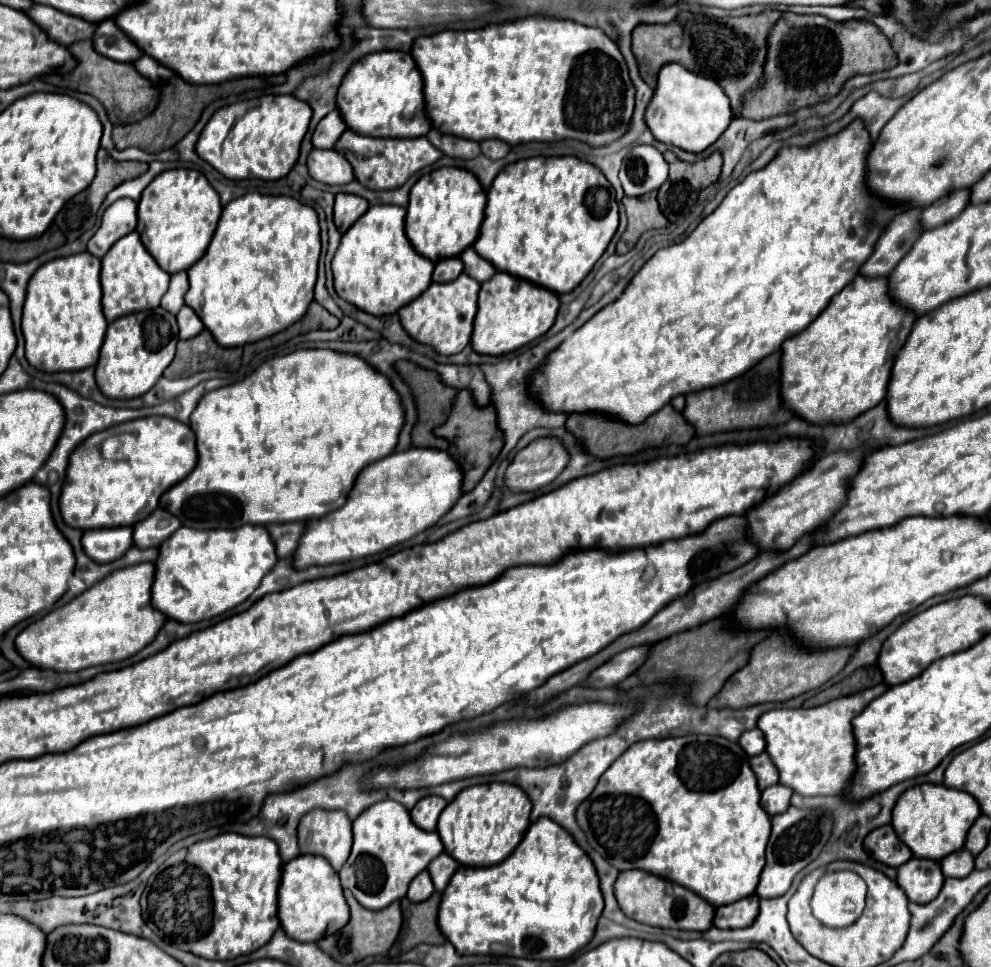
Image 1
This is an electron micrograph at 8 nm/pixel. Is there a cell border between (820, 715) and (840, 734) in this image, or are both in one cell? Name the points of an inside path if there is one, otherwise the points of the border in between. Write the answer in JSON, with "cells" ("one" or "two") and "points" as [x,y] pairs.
{"cells":"one","points":[[833,721]]}

